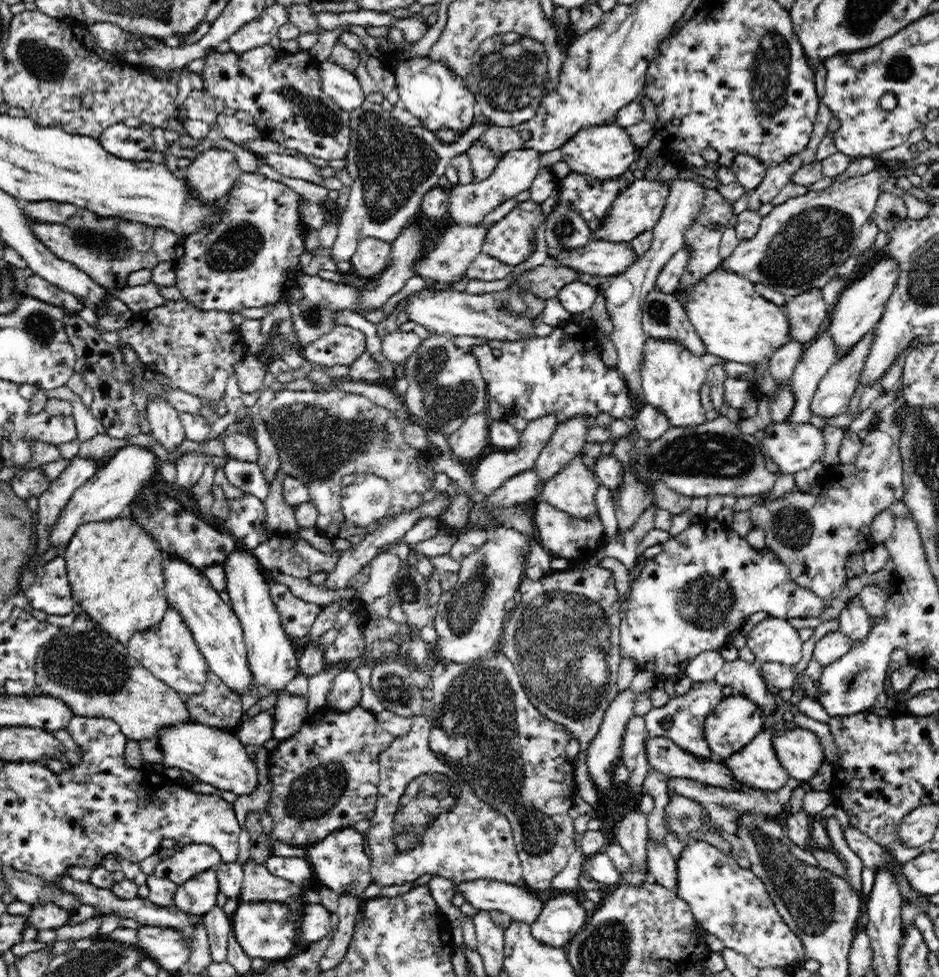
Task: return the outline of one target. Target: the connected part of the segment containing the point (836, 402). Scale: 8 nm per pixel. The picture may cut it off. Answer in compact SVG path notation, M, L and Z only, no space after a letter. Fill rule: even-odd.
M874 330L850 348L845 357L838 359L818 383L812 398L812 414L822 418L840 416L848 411L850 398L859 385L860 372L874 341Z

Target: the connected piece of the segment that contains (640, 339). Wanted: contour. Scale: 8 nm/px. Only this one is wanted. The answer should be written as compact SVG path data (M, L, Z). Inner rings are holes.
M676 177L669 184L669 193L666 199L665 208L653 228L654 239L650 250L640 257L631 268L625 272L612 277L596 277L588 274L580 274L579 281L594 285L602 284L603 296L609 316L613 322L611 340L618 351L618 360L615 366L625 380L628 396L633 402L633 408L641 410L645 405L644 393L641 387L641 366L643 363L643 348L646 340L650 338L643 329L641 306L644 304L646 293L655 288L657 277L662 268L666 266L678 250L685 247L685 233L700 215L703 203L705 187L694 182L694 180L680 179Z

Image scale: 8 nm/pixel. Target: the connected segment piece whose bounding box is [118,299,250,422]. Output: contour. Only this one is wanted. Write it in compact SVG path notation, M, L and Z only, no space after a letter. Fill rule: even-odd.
M169 300L156 308L136 311L130 325L118 330L118 336L122 343L126 343L138 355L145 368L165 374L180 390L204 399L209 407L205 411L205 417L212 422L216 419L213 415L216 404L223 402L228 377L234 374L234 365L250 354L230 316L229 311L201 311L188 303L188 300Z

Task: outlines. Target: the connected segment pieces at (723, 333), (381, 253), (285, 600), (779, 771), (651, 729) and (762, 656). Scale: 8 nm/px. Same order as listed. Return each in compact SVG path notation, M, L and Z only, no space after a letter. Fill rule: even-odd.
M720 266L686 293L675 294L706 351L713 356L740 364L765 364L776 350L792 340L785 307L766 300L756 293L750 280Z
M366 238L359 241L356 253L350 262L352 273L364 279L376 278L390 266L391 244L376 238Z
M264 572L264 577L268 581L272 602L280 613L282 627L286 634L293 639L306 636L314 619L326 605L302 601L302 599L293 596L288 587L277 583L267 572Z
M760 732L739 752L722 760L742 786L760 790L778 790L790 780L773 748L773 734Z
M715 680L704 681L693 685L686 694L674 696L666 706L660 708L653 706L650 712L643 717L649 735L668 738L674 741L679 748L690 752L697 758L714 760L715 757L705 738L705 721L714 711L714 707L718 707L718 704L724 700L722 689L723 687Z
M771 616L758 622L746 635L747 646L762 663L794 666L802 658L802 640L788 619Z

